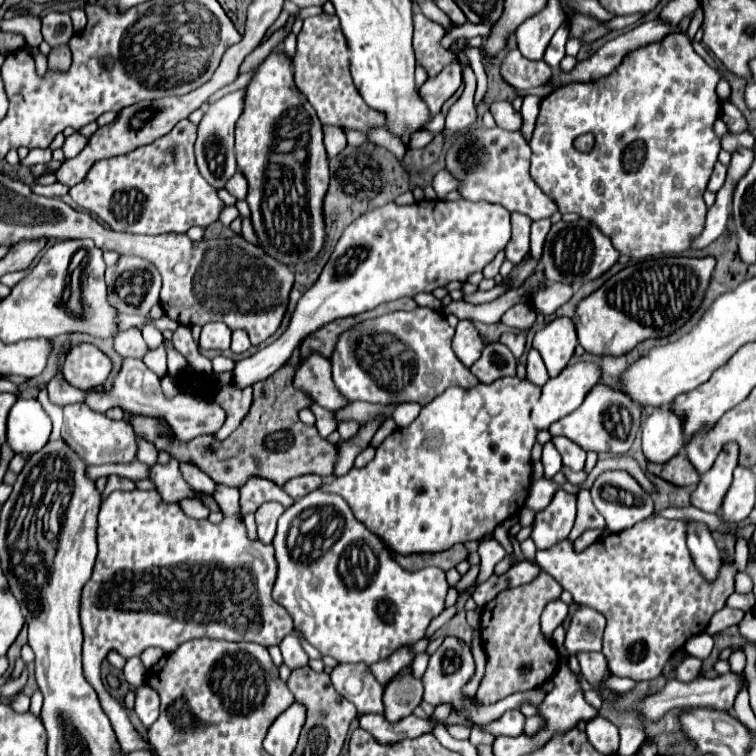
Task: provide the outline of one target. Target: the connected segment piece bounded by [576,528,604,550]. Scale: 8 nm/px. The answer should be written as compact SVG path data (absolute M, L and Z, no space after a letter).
M596 528L596 530L586 530L580 538L576 538L576 550L584 550L588 548L600 534L604 532L604 528Z

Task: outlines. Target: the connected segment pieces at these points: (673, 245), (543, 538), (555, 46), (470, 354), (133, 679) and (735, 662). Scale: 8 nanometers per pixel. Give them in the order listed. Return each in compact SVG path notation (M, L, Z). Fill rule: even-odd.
M670 34L658 44L650 44L648 48L640 48L624 58L624 62L606 78L600 78L596 82L582 82L582 84L568 84L550 96L546 96L540 102L540 114L536 122L534 136L530 140L532 148L532 166L530 166L530 176L532 180L542 188L542 192L558 206L562 214L566 212L576 212L578 216L594 222L604 236L612 240L612 246L630 258L646 258L654 254L676 254L688 250L688 244L696 232L704 226L704 216L706 216L706 204L702 200L702 194L706 192L706 184L710 180L712 168L718 160L720 152L720 138L714 134L714 120L718 118L720 112L720 100L716 96L716 84L720 80L720 74L702 58L694 52L690 40L686 34ZM580 134L594 134L594 148L590 152L578 152L574 148L574 138Z
M558 490L548 508L536 514L532 540L538 550L550 548L552 544L568 538L576 518L576 496Z
M562 24L558 28L558 32L554 34L554 38L552 38L552 42L550 42L550 46L546 48L546 54L544 54L544 62L552 68L554 74L558 74L558 64L564 58L566 40L568 40L568 28L566 28L566 24Z
M460 320L456 326L454 342L452 342L452 350L460 358L460 362L470 368L480 358L482 348L484 344L480 340L476 326L470 320Z
M130 658L126 662L126 666L122 668L124 672L124 678L126 682L132 686L132 688L140 688L140 684L144 684L144 678L146 678L146 668L142 664L140 658Z
M732 652L728 658L730 672L742 672L746 668L746 654L744 652Z

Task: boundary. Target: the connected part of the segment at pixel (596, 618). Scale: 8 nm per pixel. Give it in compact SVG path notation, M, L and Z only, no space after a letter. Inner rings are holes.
M578 606L570 618L570 626L566 630L566 648L568 654L576 652L600 652L602 632L604 632L604 616L590 606Z

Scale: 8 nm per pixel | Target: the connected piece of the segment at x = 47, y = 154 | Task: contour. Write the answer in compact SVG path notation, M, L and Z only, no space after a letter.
M35 148L30 150L27 157L21 160L20 165L31 168L37 164L48 164L52 160L52 150L50 148Z

